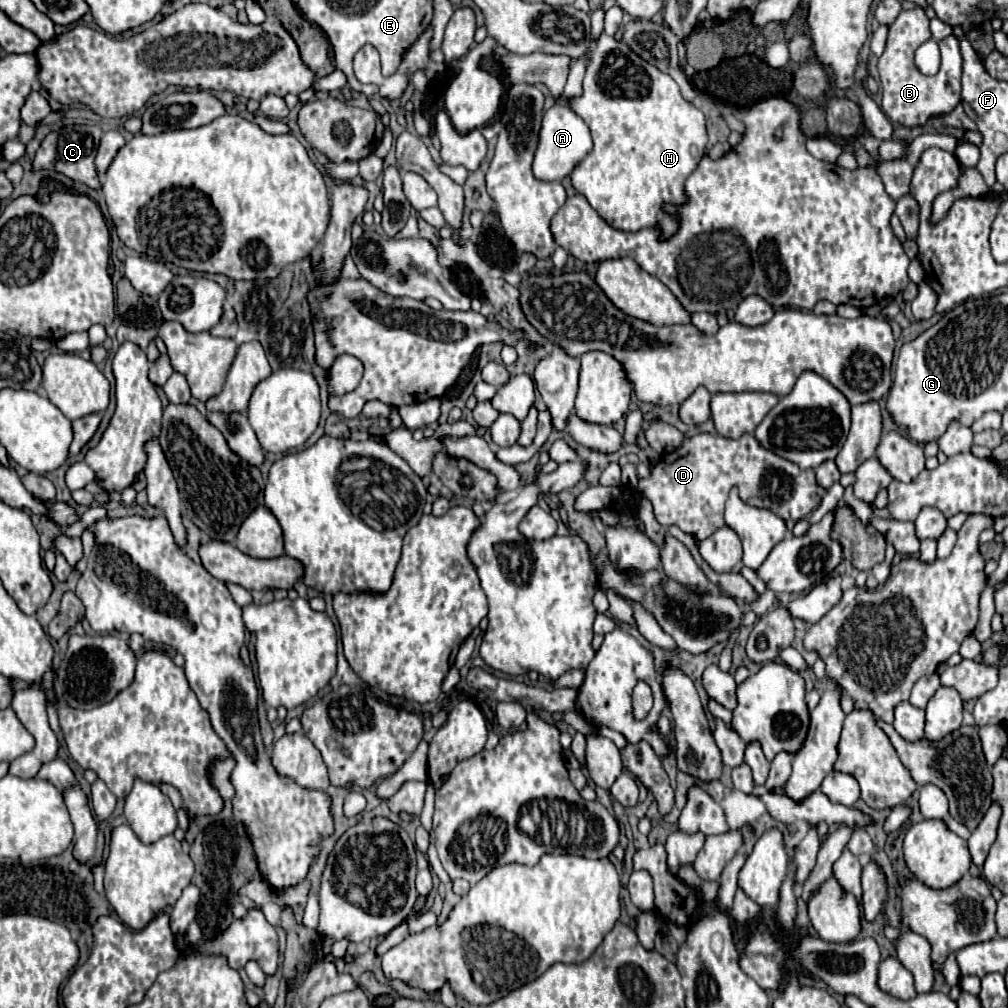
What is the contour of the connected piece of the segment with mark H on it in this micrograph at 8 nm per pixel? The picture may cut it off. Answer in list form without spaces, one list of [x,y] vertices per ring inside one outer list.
[[[605,32],[599,36],[597,48],[587,64],[583,96],[573,98],[569,106],[583,118],[593,136],[593,150],[571,172],[575,190],[583,194],[597,214],[617,230],[637,232],[641,228],[655,228],[661,230],[665,238],[675,236],[679,216],[665,212],[663,204],[687,204],[685,180],[705,156],[707,146],[703,112],[681,96],[679,86],[671,76],[659,72],[655,66],[641,60],[629,46],[621,44],[613,36],[607,36]]]

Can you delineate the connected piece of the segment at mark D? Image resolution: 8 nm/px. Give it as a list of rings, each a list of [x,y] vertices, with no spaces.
[[[697,434],[687,438],[675,452],[663,456],[651,476],[639,480],[637,492],[651,500],[657,522],[661,526],[677,526],[697,540],[705,540],[715,530],[725,526],[723,508],[729,490],[737,486],[739,496],[757,508],[767,508],[783,520],[801,520],[809,516],[823,500],[825,490],[815,480],[815,470],[801,470],[793,462],[759,446],[753,434],[743,434],[737,440],[717,434]]]

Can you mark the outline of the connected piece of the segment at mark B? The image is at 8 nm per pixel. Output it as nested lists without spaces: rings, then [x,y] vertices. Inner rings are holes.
[[[923,8],[903,10],[897,20],[889,26],[887,48],[879,58],[879,74],[883,86],[883,112],[891,122],[903,124],[907,128],[923,126],[935,114],[947,114],[961,102],[961,50],[955,36],[947,36],[939,42],[943,66],[935,76],[923,76],[915,66],[915,50],[929,40],[929,18]]]

